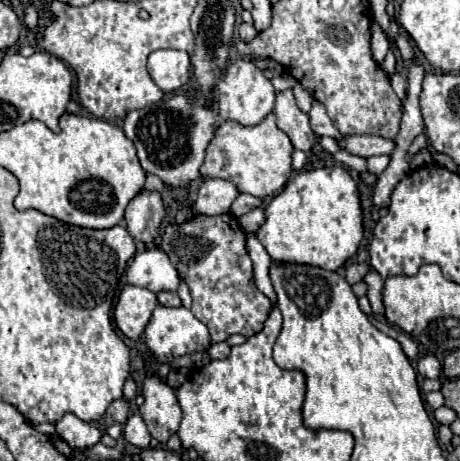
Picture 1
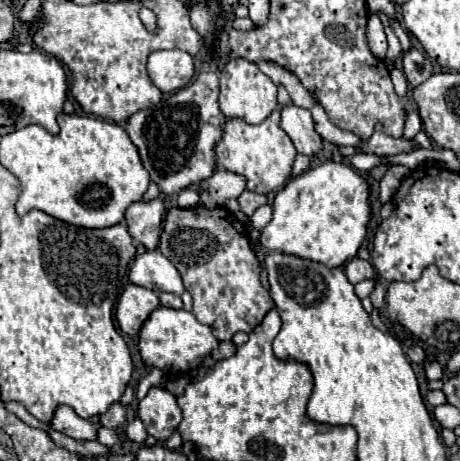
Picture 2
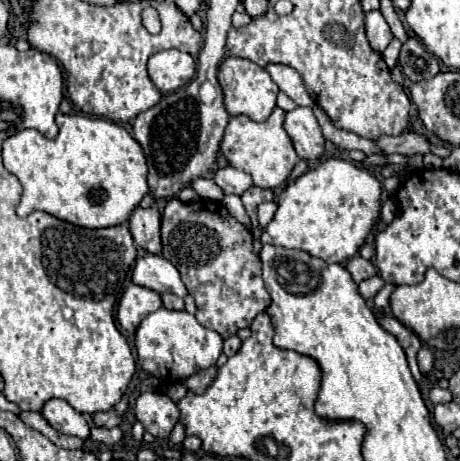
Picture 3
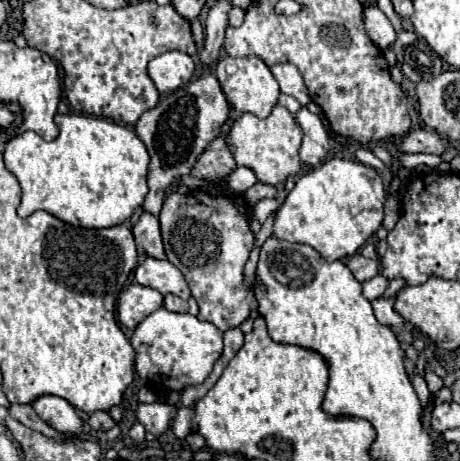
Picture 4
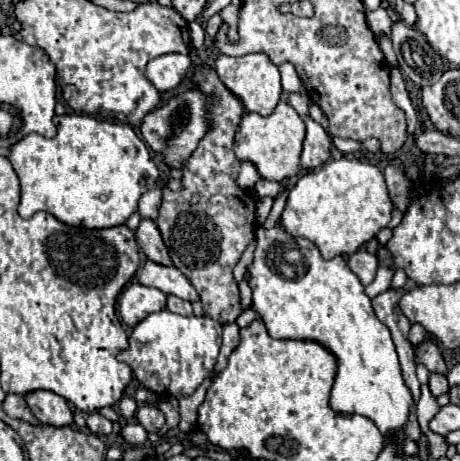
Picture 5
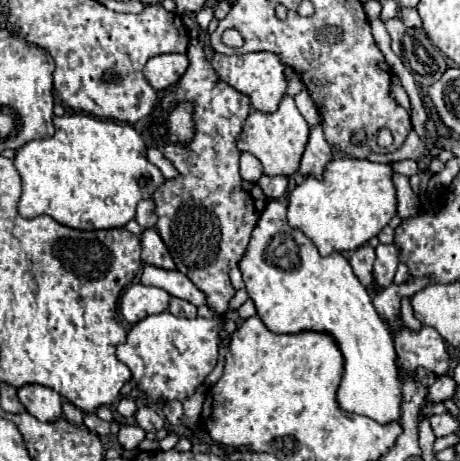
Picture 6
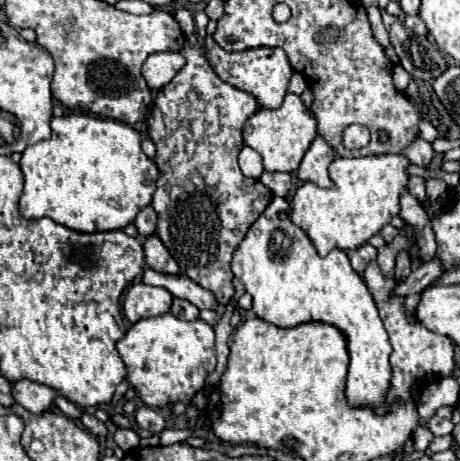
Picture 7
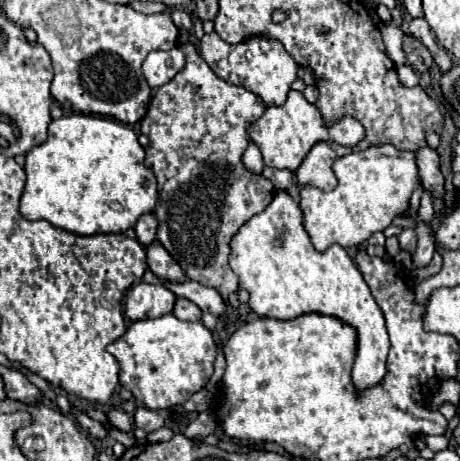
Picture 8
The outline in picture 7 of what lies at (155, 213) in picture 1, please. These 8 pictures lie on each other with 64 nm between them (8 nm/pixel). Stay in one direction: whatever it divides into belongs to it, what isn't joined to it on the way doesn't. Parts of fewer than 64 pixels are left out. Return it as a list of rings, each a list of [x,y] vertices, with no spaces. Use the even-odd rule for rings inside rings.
[[[154,234],[148,236],[144,242],[144,256],[146,256],[146,264],[156,270],[156,272],[164,272],[164,274],[180,274],[180,268],[176,264],[176,260],[170,256],[170,252],[166,250],[166,246],[162,244],[162,240]]]

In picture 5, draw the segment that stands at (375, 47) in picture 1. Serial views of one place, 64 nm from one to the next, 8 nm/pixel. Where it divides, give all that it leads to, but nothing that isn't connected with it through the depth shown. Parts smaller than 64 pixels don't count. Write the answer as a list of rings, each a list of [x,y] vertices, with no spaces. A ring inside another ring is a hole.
[[[380,6],[380,8],[378,8],[378,10],[374,10],[374,12],[368,12],[368,14],[366,14],[366,20],[368,20],[368,26],[372,28],[372,32],[374,32],[374,34],[384,32],[384,34],[388,34],[388,36],[390,36],[392,20],[390,20],[390,16],[388,16],[388,12],[386,12],[386,8],[384,8],[384,6]]]

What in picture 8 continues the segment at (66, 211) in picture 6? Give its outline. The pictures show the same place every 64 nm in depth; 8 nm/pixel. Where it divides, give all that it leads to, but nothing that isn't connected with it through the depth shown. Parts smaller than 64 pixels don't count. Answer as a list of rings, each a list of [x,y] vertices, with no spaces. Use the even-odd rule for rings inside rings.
[[[72,114],[52,120],[48,126],[48,140],[26,154],[24,170],[28,180],[20,200],[22,216],[32,222],[46,220],[76,236],[126,232],[136,226],[136,220],[142,214],[152,212],[158,200],[156,176],[144,166],[144,148],[140,146],[138,136],[128,124],[112,118]]]

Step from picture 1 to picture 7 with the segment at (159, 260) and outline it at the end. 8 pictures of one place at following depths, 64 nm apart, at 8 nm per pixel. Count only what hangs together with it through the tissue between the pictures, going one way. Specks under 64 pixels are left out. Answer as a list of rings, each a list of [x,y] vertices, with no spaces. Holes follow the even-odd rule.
[[[152,268],[144,270],[142,276],[144,284],[152,284],[152,286],[162,286],[166,288],[172,296],[176,298],[184,298],[188,302],[192,302],[194,306],[208,308],[208,310],[218,310],[218,300],[212,292],[208,292],[206,288],[198,286],[196,282],[192,282],[186,274],[178,274],[178,276],[170,276],[170,274],[160,274],[154,272]]]

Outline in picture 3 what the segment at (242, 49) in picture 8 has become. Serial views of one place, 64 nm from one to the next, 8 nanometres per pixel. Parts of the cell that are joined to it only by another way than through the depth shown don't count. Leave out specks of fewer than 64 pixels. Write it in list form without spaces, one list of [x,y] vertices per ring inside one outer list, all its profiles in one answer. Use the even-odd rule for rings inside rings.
[[[236,56],[224,58],[218,66],[218,82],[224,90],[224,106],[232,116],[244,114],[254,122],[264,122],[270,116],[270,112],[276,108],[278,86],[262,66],[258,66],[248,58],[236,58]]]

